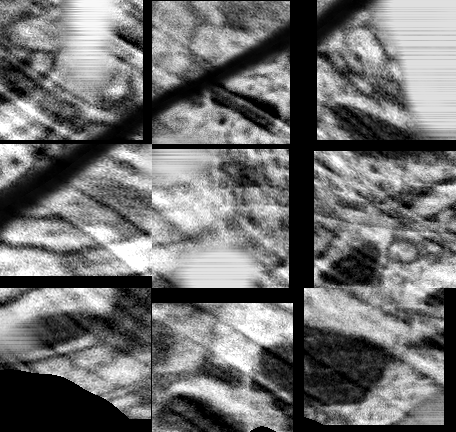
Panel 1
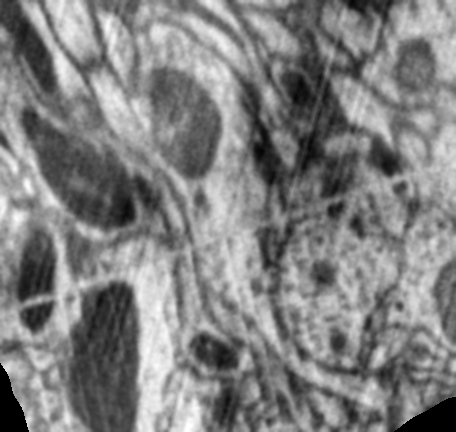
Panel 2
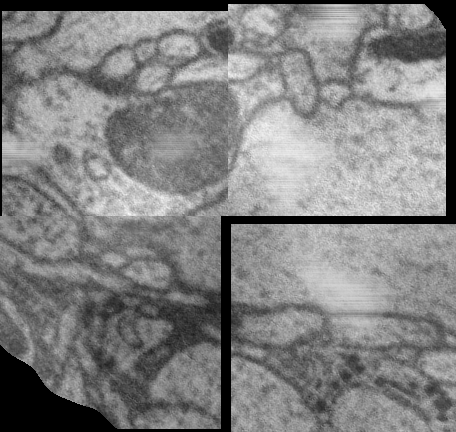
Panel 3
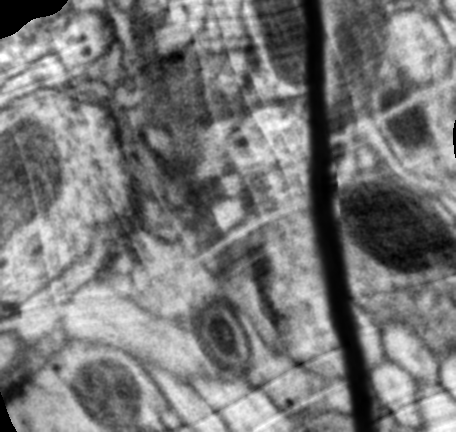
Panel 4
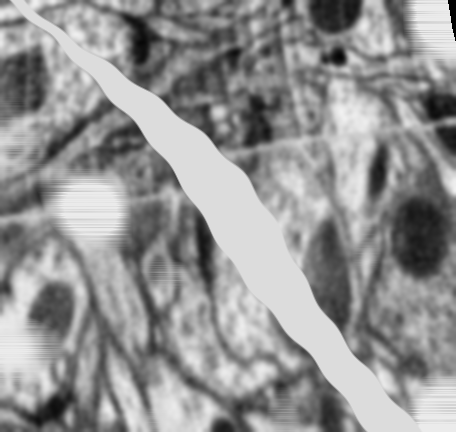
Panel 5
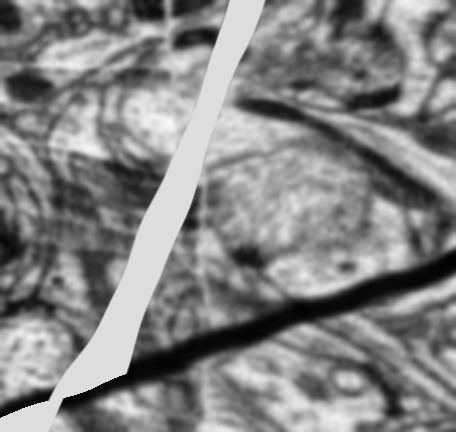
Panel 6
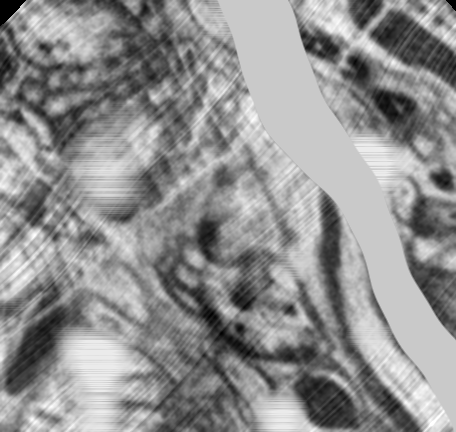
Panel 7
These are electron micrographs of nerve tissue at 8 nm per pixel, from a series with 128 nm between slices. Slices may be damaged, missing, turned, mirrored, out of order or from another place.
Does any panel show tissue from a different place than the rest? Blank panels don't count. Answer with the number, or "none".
3

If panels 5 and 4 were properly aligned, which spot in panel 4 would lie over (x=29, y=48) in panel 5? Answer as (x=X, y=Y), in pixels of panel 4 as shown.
(x=17, y=135)

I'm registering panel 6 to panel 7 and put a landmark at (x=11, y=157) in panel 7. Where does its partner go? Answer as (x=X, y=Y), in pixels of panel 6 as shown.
(x=28, y=335)

